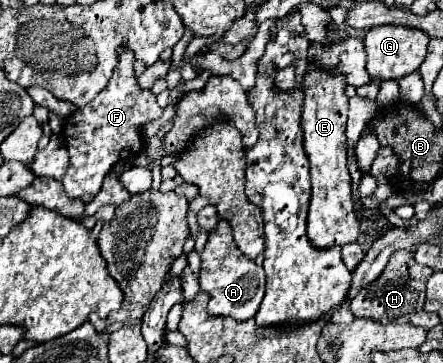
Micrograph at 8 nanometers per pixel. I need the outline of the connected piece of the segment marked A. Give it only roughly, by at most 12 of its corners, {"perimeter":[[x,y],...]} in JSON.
{"perimeter":[[225,219],[209,235],[199,283],[207,311],[255,317],[265,271],[239,253]]}

